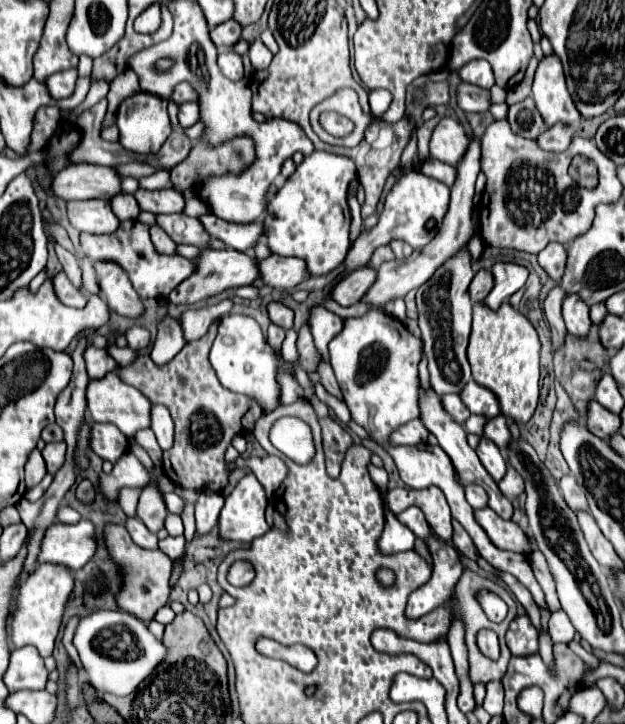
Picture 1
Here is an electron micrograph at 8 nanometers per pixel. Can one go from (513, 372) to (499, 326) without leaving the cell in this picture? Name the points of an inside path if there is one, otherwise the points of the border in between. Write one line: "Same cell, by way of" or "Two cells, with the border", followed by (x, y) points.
Same cell, by way of (514, 366), (488, 358)

